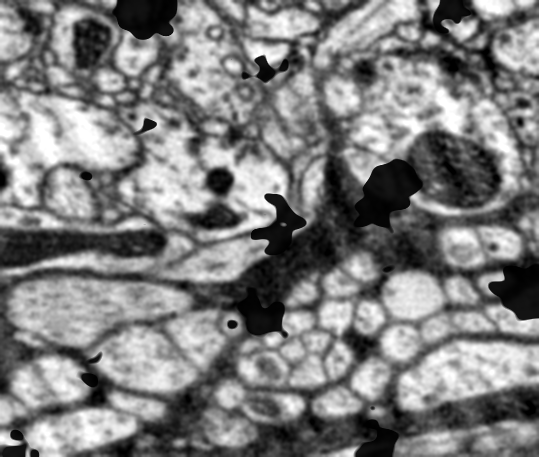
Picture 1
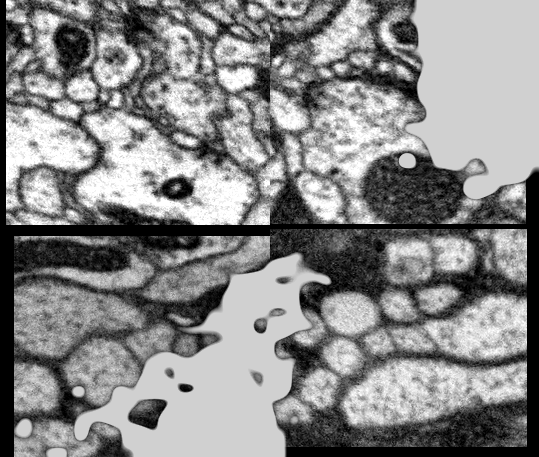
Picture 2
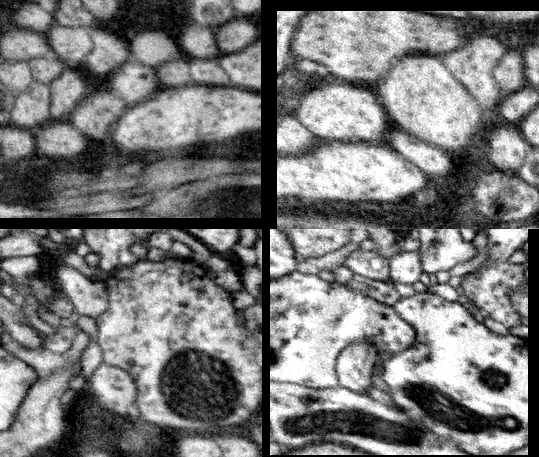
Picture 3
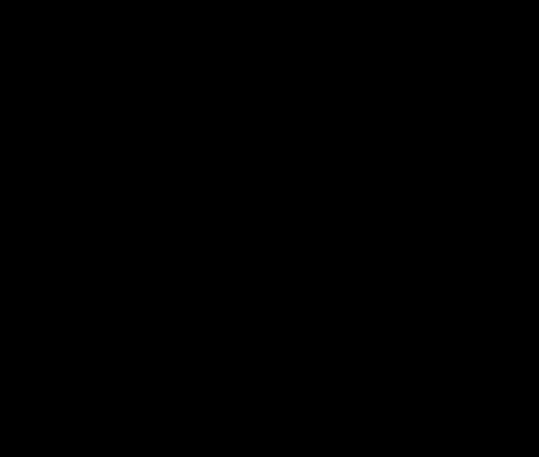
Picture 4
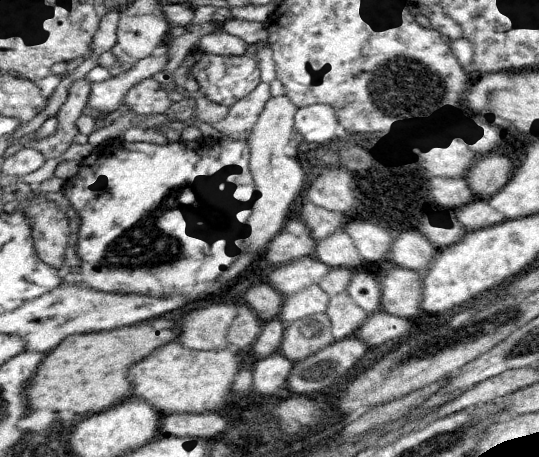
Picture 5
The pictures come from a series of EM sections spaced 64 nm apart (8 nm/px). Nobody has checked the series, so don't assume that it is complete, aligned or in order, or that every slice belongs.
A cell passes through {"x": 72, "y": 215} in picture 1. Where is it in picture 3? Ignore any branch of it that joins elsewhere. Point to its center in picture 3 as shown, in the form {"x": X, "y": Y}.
{"x": 357, "y": 366}

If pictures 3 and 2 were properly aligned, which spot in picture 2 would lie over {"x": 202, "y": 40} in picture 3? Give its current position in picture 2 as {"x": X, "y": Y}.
{"x": 398, "y": 298}

